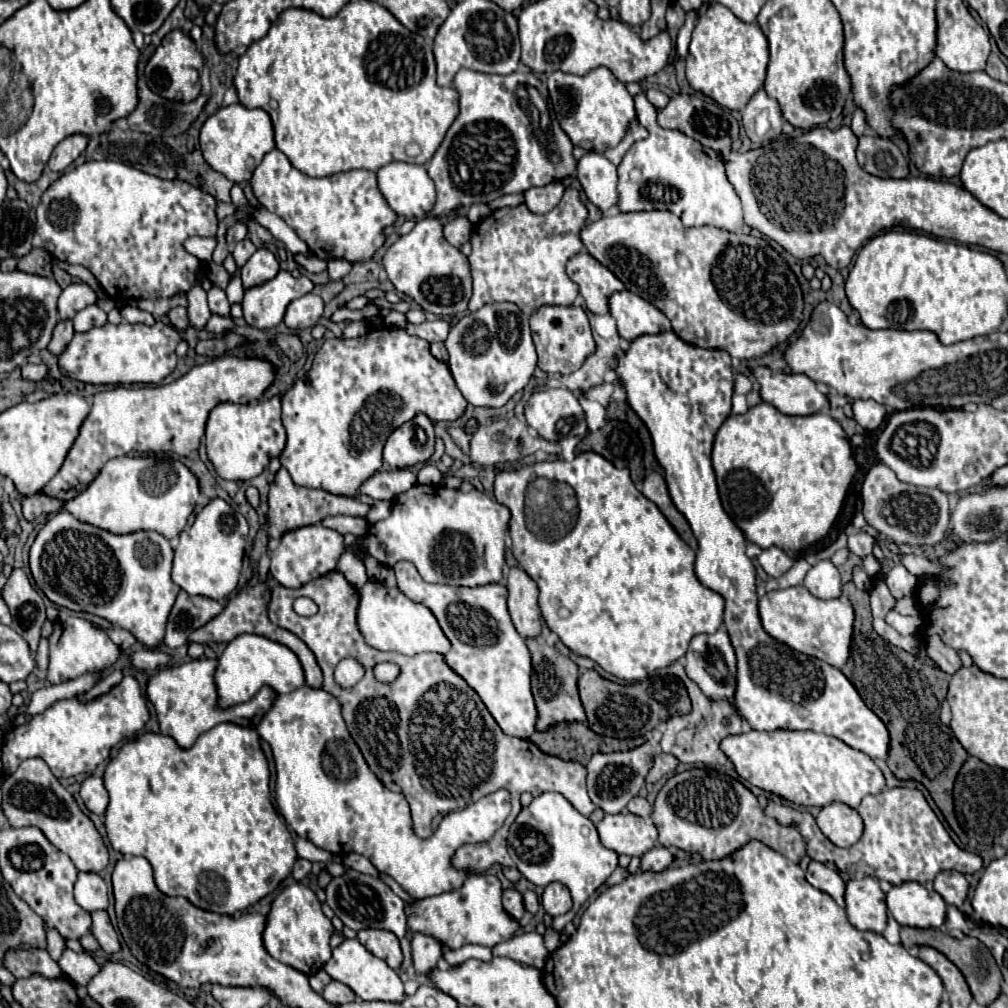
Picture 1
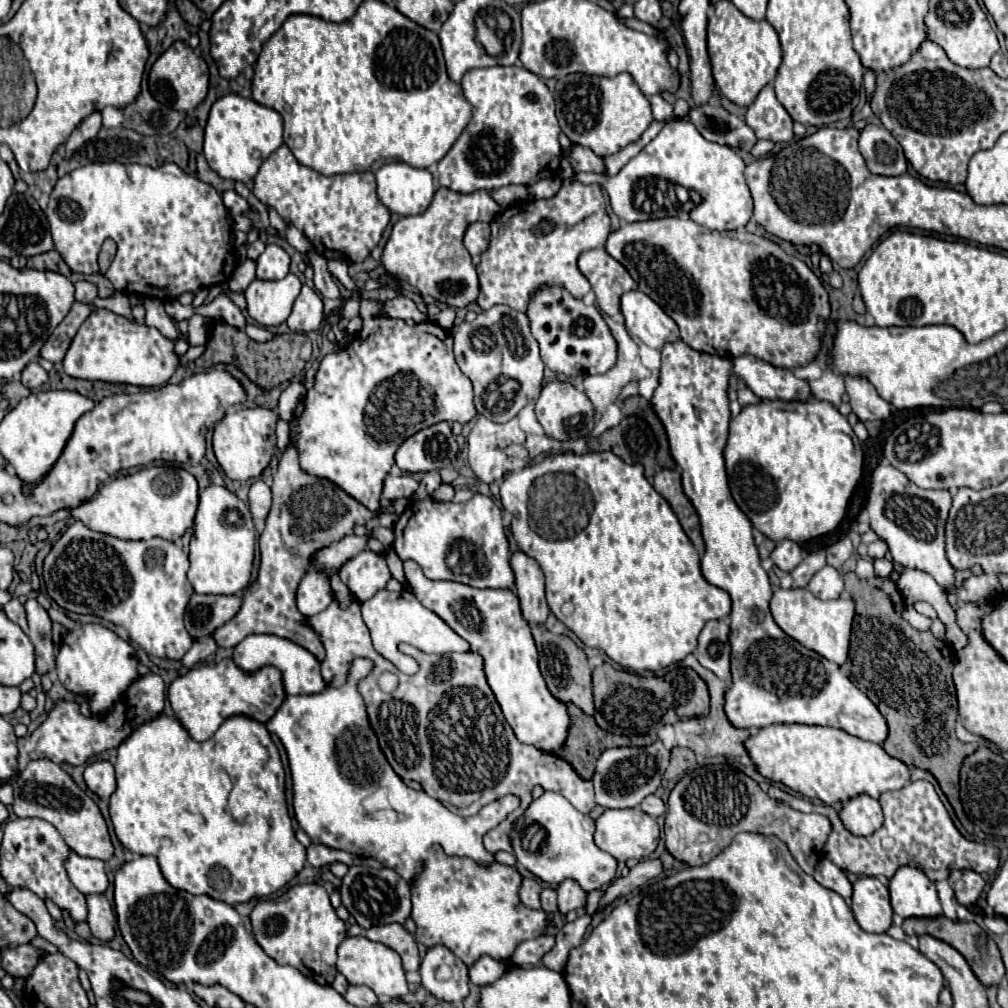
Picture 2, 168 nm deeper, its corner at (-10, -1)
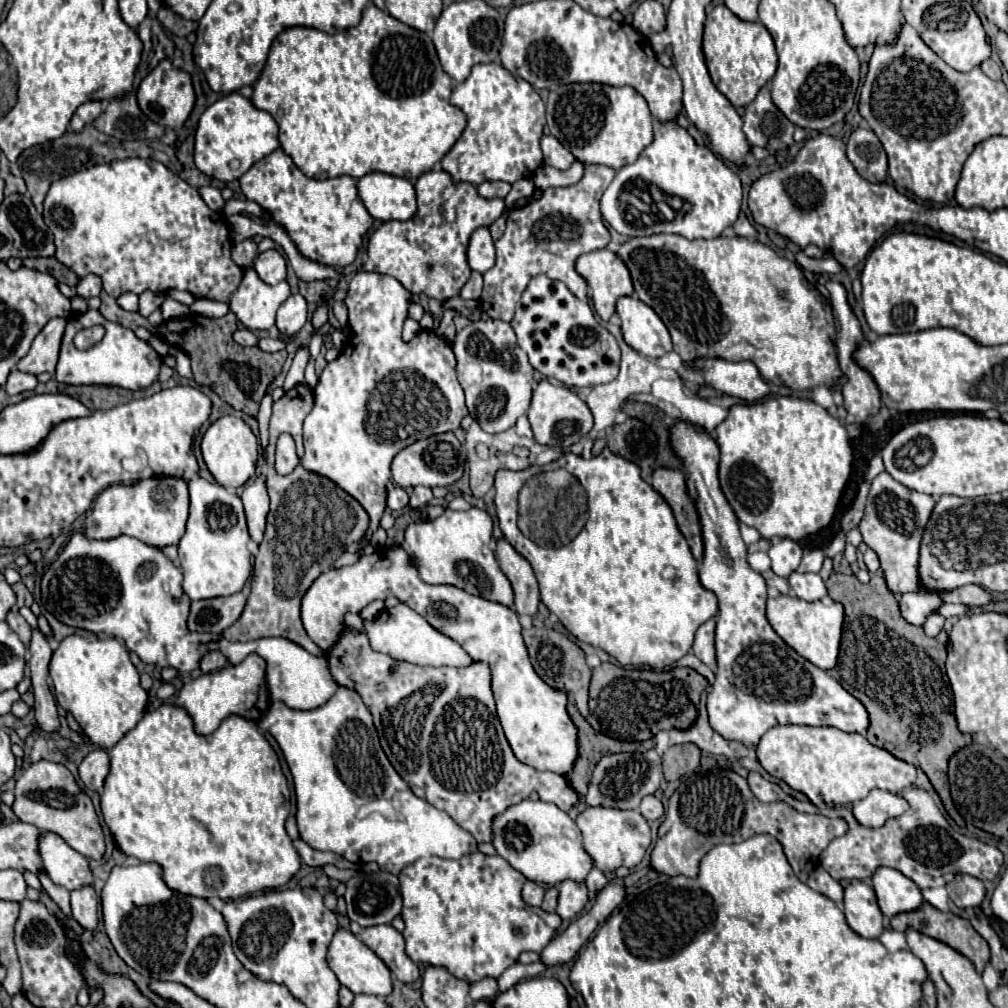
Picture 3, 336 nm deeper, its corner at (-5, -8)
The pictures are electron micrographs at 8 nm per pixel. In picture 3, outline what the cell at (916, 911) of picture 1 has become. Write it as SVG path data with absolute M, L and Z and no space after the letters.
M877 868L873 874L873 888L879 898L879 908L887 918L899 912L913 912L925 902L917 884L893 868Z

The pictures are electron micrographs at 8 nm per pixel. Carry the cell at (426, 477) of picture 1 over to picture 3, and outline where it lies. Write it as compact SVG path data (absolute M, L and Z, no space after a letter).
M415 486L413 492L411 492L411 500L409 500L409 506L419 510L419 508L425 508L429 504L429 500L433 498L431 494L431 488L427 486Z

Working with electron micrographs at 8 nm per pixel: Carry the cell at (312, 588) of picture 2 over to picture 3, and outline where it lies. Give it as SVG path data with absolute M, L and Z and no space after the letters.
M381 548L373 556L361 554L361 558L351 566L323 572L301 600L301 620L309 638L327 652L337 642L345 626L345 612L361 612L373 600L385 600L389 596L397 596L441 634L459 642L475 662L485 662L491 668L497 716L513 754L521 762L537 770L549 770L563 776L571 770L577 758L577 728L565 710L567 696L547 686L535 674L515 610L499 602L473 596L455 586L425 584L419 578L417 568L411 566L405 548Z

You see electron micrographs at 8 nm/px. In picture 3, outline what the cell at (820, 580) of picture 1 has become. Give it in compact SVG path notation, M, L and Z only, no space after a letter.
M793 572L789 576L789 582L795 588L797 598L803 598L807 602L815 602L815 600L821 600L827 596L827 586L819 574L811 574L811 572L809 574L797 574L797 572Z

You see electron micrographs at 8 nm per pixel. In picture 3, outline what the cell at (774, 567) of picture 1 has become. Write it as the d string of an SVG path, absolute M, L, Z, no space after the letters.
M789 538L779 540L771 546L769 558L771 558L771 570L777 576L787 578L791 572L797 570L799 562L801 562L801 546Z

